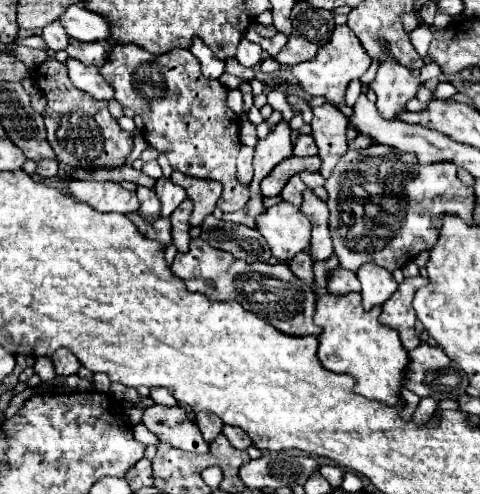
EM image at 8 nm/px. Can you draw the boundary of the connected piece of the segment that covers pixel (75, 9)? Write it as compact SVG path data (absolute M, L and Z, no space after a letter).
M72 4L62 16L60 16L62 24L66 26L66 32L70 38L82 40L82 42L94 42L94 40L112 40L112 32L110 32L110 22L96 14L86 10L84 6Z

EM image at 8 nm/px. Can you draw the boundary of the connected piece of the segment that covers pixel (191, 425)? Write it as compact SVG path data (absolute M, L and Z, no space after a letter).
M154 404L144 410L142 422L150 432L154 432L160 440L170 442L174 448L192 454L208 452L208 444L204 444L204 438L200 436L196 422L190 420L186 410L180 406L168 408Z

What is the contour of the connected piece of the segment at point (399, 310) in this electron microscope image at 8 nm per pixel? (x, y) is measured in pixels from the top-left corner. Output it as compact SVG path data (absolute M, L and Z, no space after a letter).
M422 276L404 278L404 282L398 286L398 290L382 304L380 324L388 324L390 328L396 328L404 350L412 350L420 344L420 340L414 332L416 316L414 316L412 300L414 300L416 290L426 284L428 284L428 278L422 278Z

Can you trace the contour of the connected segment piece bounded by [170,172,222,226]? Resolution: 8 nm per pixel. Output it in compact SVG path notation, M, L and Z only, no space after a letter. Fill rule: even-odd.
M174 172L170 178L174 184L180 184L188 198L194 204L192 216L190 216L190 226L200 226L204 222L204 218L208 214L212 214L212 210L216 208L216 202L222 194L222 186L220 182L214 180L202 180L202 178L194 178L194 176L184 176L180 172Z

